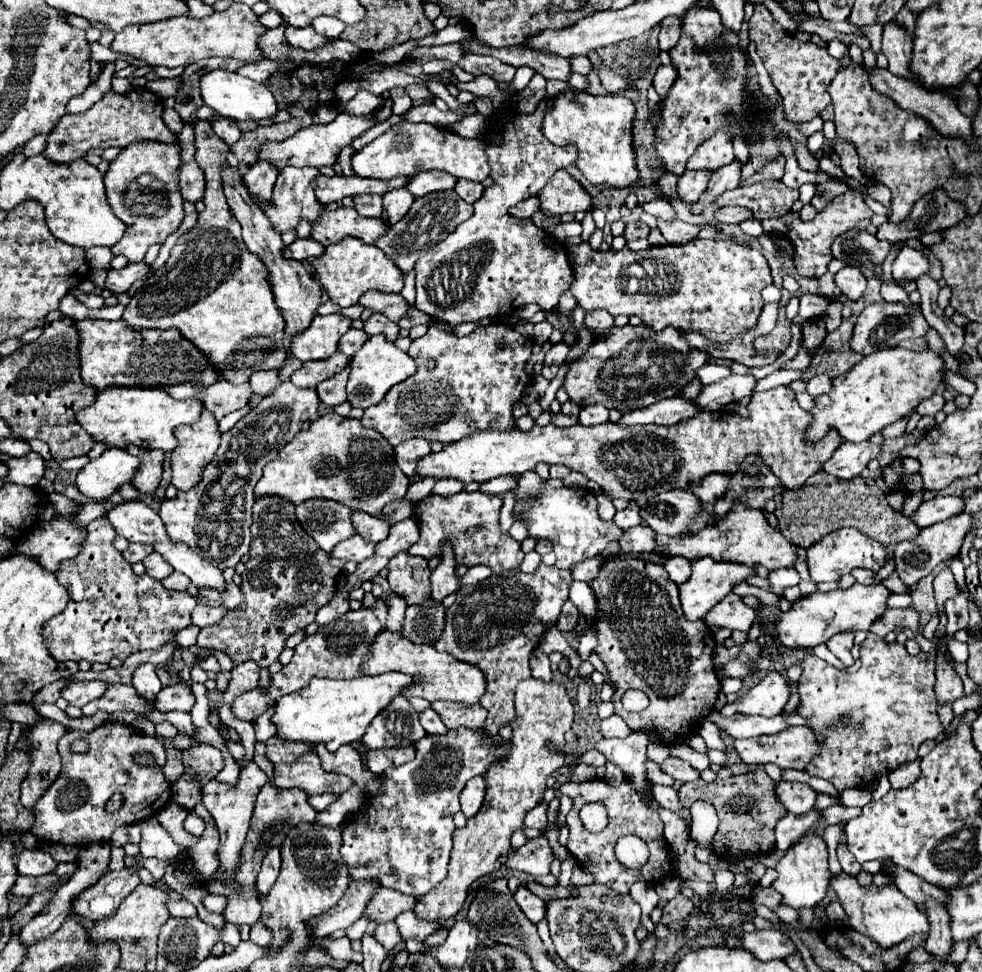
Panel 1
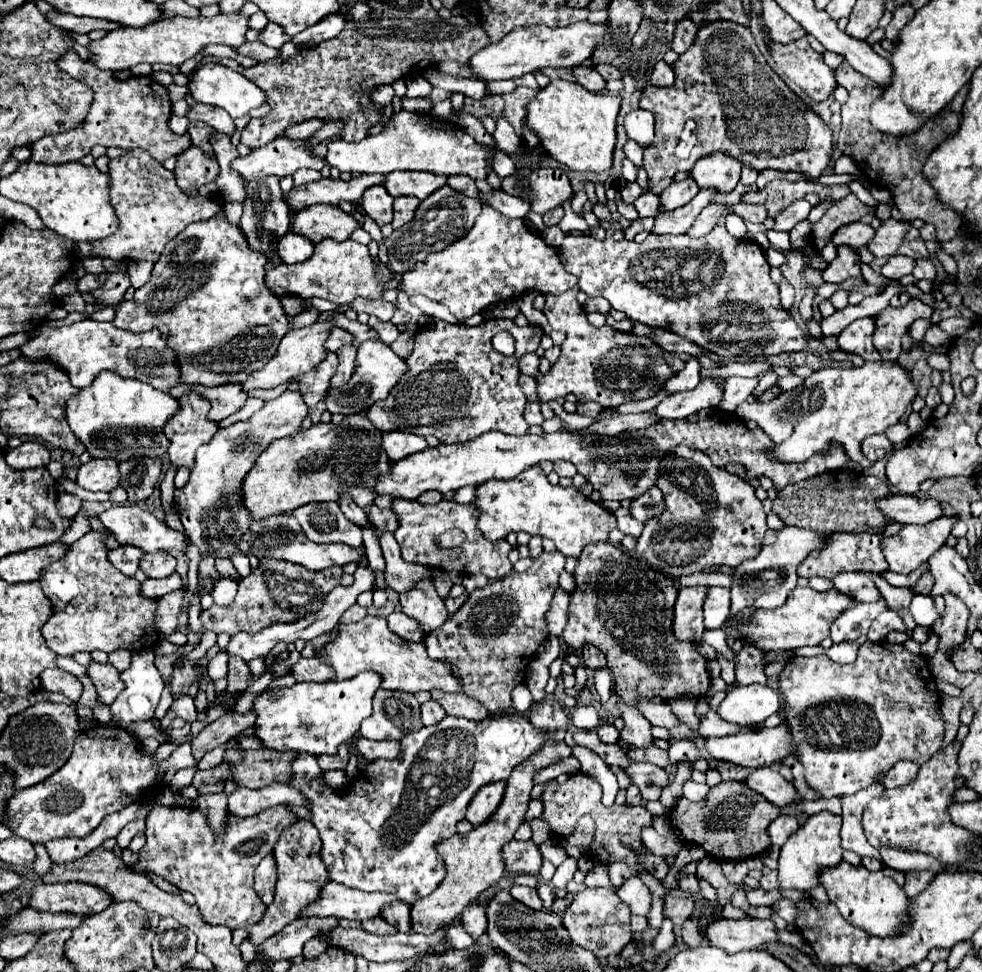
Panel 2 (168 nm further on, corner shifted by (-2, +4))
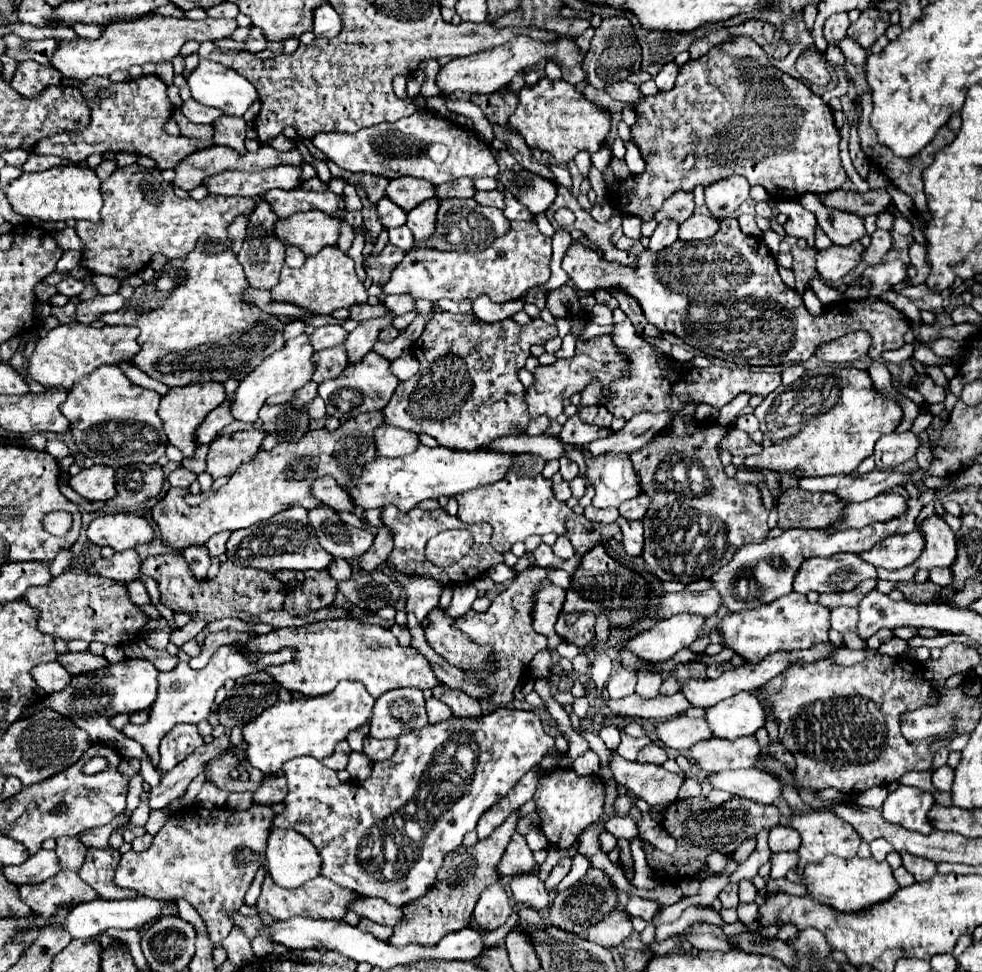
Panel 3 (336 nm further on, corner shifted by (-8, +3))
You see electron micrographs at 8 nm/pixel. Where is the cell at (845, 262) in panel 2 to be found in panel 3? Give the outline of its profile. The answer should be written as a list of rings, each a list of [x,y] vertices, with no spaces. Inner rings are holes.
[[[853,242],[849,246],[833,244],[831,248],[817,254],[817,272],[829,284],[839,282],[859,266],[859,262],[863,260],[863,252],[865,248],[861,246],[861,242]]]

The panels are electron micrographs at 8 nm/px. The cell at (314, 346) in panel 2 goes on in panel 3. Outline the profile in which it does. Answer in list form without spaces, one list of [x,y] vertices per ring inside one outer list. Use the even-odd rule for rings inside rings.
[[[301,334],[301,336],[293,338],[293,340],[287,340],[285,346],[279,352],[265,358],[249,376],[245,376],[245,380],[239,382],[235,402],[233,402],[235,420],[257,422],[257,412],[265,404],[265,398],[269,398],[273,394],[279,394],[279,392],[293,392],[293,390],[303,388],[311,380],[311,376],[315,372],[315,362],[311,360],[313,354],[315,354],[315,350],[313,350],[313,346],[309,342],[309,336]]]

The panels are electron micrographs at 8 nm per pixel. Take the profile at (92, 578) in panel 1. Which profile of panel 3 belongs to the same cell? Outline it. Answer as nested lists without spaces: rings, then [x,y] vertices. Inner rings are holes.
[[[83,554],[77,558],[77,566],[65,570],[63,574],[51,578],[45,586],[33,586],[23,596],[33,608],[39,608],[39,630],[53,638],[65,642],[85,640],[85,642],[103,642],[121,646],[127,642],[141,640],[143,626],[151,622],[137,604],[129,600],[125,582],[89,574],[89,566],[83,560]]]

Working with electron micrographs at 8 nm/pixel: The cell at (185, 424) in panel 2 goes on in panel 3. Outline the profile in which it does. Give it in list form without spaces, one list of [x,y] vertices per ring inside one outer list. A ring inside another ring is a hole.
[[[205,382],[205,384],[189,384],[183,388],[171,388],[169,394],[163,396],[159,404],[159,416],[165,422],[165,434],[169,442],[183,452],[185,458],[191,458],[197,450],[197,428],[205,420],[205,416],[217,408],[225,400],[223,384]]]

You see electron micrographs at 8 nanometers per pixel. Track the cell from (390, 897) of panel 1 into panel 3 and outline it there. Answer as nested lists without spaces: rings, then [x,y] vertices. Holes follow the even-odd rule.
[[[265,874],[263,886],[261,886],[261,896],[255,904],[255,908],[259,912],[269,912],[275,920],[287,920],[293,916],[307,916],[307,918],[315,918],[315,920],[341,920],[347,912],[349,906],[359,900],[361,894],[349,890],[349,888],[341,888],[339,884],[329,882],[325,876],[317,876],[317,880],[309,880],[309,884],[303,884],[301,888],[295,890],[287,890],[277,886],[269,874]]]

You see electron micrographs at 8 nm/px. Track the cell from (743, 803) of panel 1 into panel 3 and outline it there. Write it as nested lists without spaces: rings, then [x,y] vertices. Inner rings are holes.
[[[733,796],[725,804],[709,804],[705,798],[675,800],[669,804],[663,816],[663,828],[677,840],[677,850],[673,856],[667,856],[657,850],[649,858],[649,866],[667,880],[681,880],[685,876],[695,876],[705,868],[705,858],[715,850],[723,854],[733,854],[739,844],[751,840],[759,834],[761,828],[773,828],[781,822],[779,810],[775,806],[763,806],[739,796]]]

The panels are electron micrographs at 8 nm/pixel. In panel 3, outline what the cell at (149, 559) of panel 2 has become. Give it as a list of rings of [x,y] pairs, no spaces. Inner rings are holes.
[[[181,554],[149,556],[141,564],[141,574],[157,580],[161,590],[161,600],[173,612],[177,610],[191,612],[191,614],[197,612],[203,614],[209,622],[219,618],[237,618],[239,610],[245,610],[249,614],[261,614],[265,610],[281,610],[283,604],[283,594],[281,594],[283,584],[273,574],[257,568],[243,568],[233,564],[231,560],[223,562],[223,568],[219,568],[217,578],[203,580],[203,582],[197,582],[193,578]]]

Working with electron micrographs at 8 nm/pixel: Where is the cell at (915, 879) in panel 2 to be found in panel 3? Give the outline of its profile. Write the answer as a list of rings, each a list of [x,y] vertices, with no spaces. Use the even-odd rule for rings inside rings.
[[[901,854],[901,856],[903,856],[903,866],[915,876],[917,882],[929,880],[937,872],[937,864],[935,862],[929,862],[925,858],[911,856],[911,854]]]

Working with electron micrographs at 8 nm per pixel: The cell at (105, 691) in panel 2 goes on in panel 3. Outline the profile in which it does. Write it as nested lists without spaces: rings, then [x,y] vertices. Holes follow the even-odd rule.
[[[67,652],[63,656],[57,656],[57,662],[63,664],[65,670],[71,674],[89,674],[109,668],[109,662],[103,656],[95,656],[91,652],[83,652],[83,654]]]

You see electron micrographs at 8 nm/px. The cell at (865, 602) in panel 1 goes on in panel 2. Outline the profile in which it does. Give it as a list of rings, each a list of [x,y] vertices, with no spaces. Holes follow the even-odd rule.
[[[795,587],[791,595],[787,597],[787,603],[779,609],[757,609],[751,613],[749,619],[739,623],[739,637],[757,647],[759,651],[779,651],[779,649],[797,649],[805,645],[819,645],[823,639],[829,637],[831,623],[849,607],[853,607],[855,601],[839,591],[827,591],[819,593],[811,587]]]

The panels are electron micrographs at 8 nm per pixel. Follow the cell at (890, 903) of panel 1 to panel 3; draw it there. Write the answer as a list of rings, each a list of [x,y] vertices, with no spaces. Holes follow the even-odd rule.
[[[827,856],[817,864],[805,866],[807,876],[807,890],[811,896],[815,896],[819,902],[829,904],[841,912],[863,912],[871,908],[875,902],[889,900],[897,890],[899,884],[893,876],[893,870],[887,862],[875,862],[873,858],[835,858]]]

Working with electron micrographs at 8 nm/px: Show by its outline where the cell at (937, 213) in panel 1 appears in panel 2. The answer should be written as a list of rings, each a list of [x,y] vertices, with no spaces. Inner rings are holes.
[[[887,219],[879,225],[879,229],[875,231],[875,237],[867,245],[867,249],[875,257],[891,257],[891,255],[897,253],[897,249],[899,249],[907,231],[909,231],[909,223]]]

